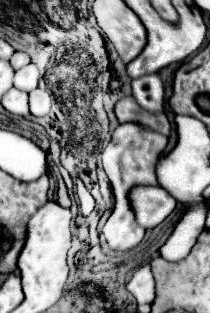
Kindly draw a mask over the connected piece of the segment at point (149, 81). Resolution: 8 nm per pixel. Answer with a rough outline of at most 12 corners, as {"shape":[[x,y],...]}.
{"shape":[[158,74],[132,80],[132,96],[142,108],[164,108]]}

